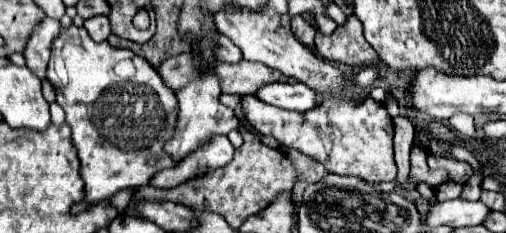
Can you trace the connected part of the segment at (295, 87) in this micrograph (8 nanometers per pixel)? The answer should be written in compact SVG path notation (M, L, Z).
M276 82L276 84L266 84L256 92L256 96L272 106L286 108L286 110L300 110L306 112L312 106L316 106L316 94L306 84L290 84L290 82Z

